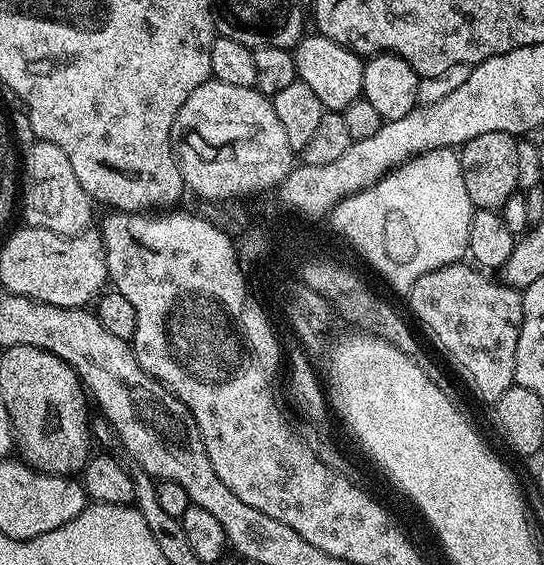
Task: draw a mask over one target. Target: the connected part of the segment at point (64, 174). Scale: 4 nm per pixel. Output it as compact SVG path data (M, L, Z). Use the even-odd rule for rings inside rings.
M38 140L36 144L37 146L30 151L29 158L25 157L23 161L24 224L46 228L47 231L55 232L61 237L74 237L88 230L94 224L93 198L87 195L87 191L83 191L67 155L63 155L59 147L43 140Z

